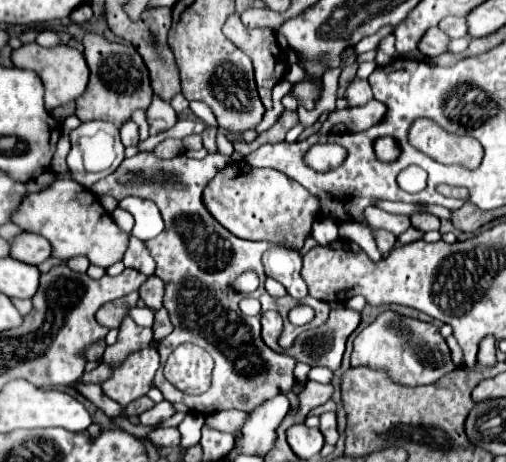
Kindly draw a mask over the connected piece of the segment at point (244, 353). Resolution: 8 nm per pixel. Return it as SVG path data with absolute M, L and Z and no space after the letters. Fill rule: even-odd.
M140 152L131 158L125 158L118 167L116 174L110 175L98 181L93 192L97 197L110 195L116 200L127 196L143 197L155 201L155 205L161 211L161 217L165 221L165 229L151 241L145 241L147 251L155 259L157 267L155 273L157 277L165 283L165 295L163 295L163 307L169 311L169 319L173 323L173 331L157 341L157 351L161 355L161 367L157 369L157 375L153 379L153 385L163 393L163 397L171 403L183 403L191 411L197 413L215 413L223 409L241 409L241 411L251 411L257 405L261 405L265 399L271 399L279 395L281 391L289 391L295 383L293 377L293 367L295 359L271 351L263 339L261 339L261 317L245 317L239 311L239 301L243 297L255 297L261 301L261 313L263 311L277 311L283 319L283 331L277 339L281 347L287 347L295 341L295 337L303 329L313 329L321 325L321 321L327 321L329 315L329 303L319 301L313 297L303 297L303 299L293 299L291 295L285 297L271 297L263 283L265 283L265 271L261 263L261 255L265 249L273 247L273 243L253 243L239 239L231 235L223 225L215 221L215 217L207 211L203 203L203 189L205 185L221 171L225 169L233 159L223 157L221 153L207 155L205 159L191 159L185 153L167 159L159 160L152 152ZM127 173L143 173L147 181L143 185L122 186L118 182L118 177ZM166 176L175 176L173 181L179 181L186 186L185 191L177 191L171 187L171 183L165 181ZM151 177L161 177L161 181L151 181ZM245 271L255 271L259 275L261 287L255 293L239 293L235 291L233 279L237 279ZM295 305L311 305L315 309L315 319L309 325L295 327L289 323L287 313ZM193 341L195 345L203 347L205 351L211 353L215 361L213 369L213 383L211 389L205 391L203 395L189 397L183 391L177 391L165 377L163 377L163 365L171 351L175 351L177 345Z

